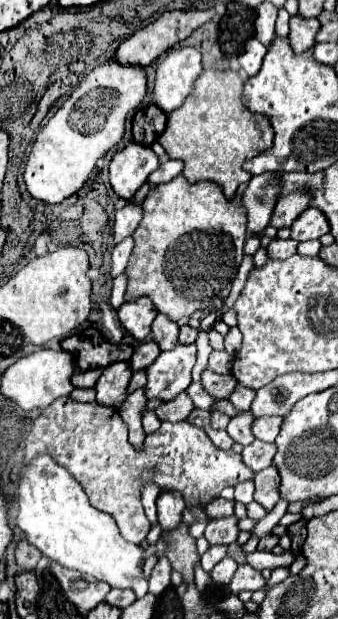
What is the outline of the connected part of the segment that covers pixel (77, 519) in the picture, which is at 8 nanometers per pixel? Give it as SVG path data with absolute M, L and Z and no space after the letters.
M36 456L30 462L24 462L24 466L16 472L18 480L16 480L16 496L18 496L18 528L26 534L26 540L30 544L34 544L46 558L90 574L102 582L108 582L112 588L130 588L134 590L136 598L142 598L148 592L148 580L142 576L142 564L140 558L144 554L144 550L132 542L126 542L120 536L120 530L114 522L114 518L106 512L100 512L96 508L90 506L88 496L84 494L82 486L72 478L72 474L68 474L68 470L64 470L60 464L56 464L52 458L48 456Z

